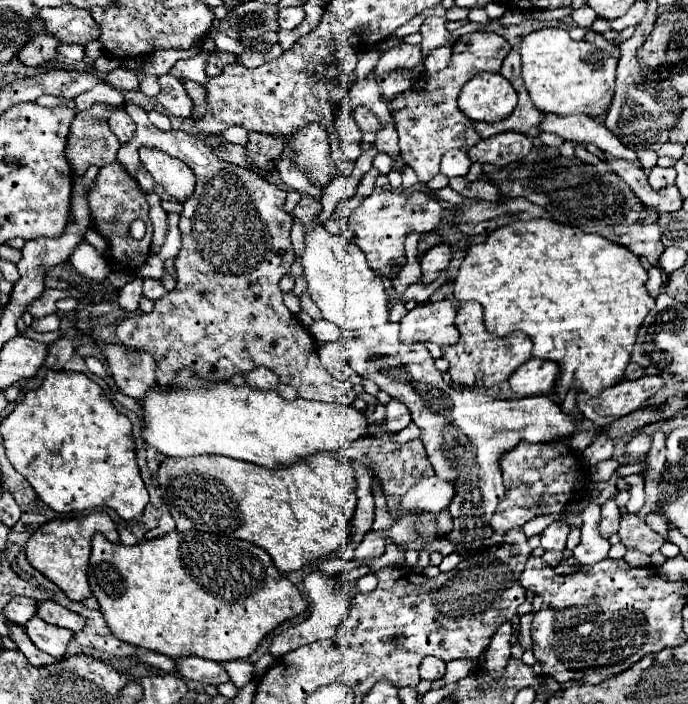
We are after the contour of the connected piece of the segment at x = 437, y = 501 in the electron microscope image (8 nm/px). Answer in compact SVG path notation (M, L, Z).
M424 477L418 485L414 485L398 503L398 513L406 511L430 511L438 513L446 509L456 495L456 487L452 481L434 477Z

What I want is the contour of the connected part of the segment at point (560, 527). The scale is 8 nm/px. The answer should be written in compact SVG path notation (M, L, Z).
M554 521L542 533L542 547L546 551L550 551L550 549L556 549L556 551L566 549L566 537L568 537L568 533L570 533L570 525L568 523Z

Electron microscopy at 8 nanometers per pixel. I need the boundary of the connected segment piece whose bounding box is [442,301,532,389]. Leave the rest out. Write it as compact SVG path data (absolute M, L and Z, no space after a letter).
M468 301L458 309L458 315L454 319L456 329L460 331L460 341L456 345L442 347L442 357L450 363L450 377L454 383L466 385L466 387L494 387L502 381L508 381L508 377L532 357L532 341L516 331L508 337L494 337L486 331L484 319L482 319L482 307L476 301Z

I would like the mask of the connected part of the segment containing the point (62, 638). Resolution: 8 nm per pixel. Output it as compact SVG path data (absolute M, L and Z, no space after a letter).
M32 617L24 627L26 627L26 633L32 639L32 643L40 651L44 651L44 653L48 653L48 655L52 655L56 659L62 659L64 657L66 645L68 645L68 641L74 635L70 629L48 625L40 617Z

